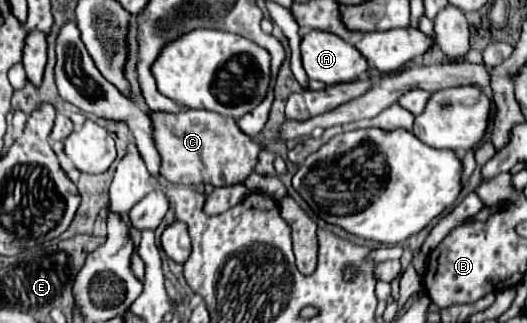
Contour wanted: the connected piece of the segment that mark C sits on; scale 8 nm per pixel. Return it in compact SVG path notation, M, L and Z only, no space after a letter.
M186 110L178 114L156 112L150 116L154 120L156 148L162 156L160 172L168 182L180 186L242 184L256 168L260 152L266 150L264 144L258 144L248 134L244 134L234 120L228 120L216 112Z

